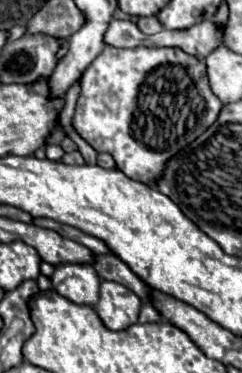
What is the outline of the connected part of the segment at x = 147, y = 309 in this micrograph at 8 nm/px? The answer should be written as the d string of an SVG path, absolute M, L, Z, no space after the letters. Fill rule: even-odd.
M142 304L142 312L140 312L140 322L146 324L146 322L160 322L162 316L158 314L158 310L150 304Z

